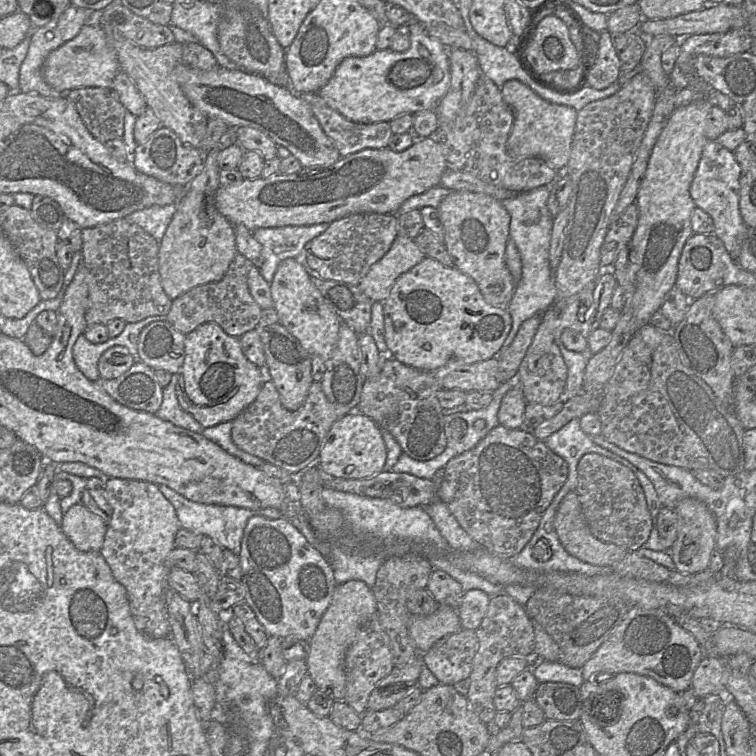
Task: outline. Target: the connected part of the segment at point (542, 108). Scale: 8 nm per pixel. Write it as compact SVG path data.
M509 80L501 88L504 102L514 113L514 122L506 149L515 159L540 158L553 169L565 167L570 159L571 145L578 112L569 106L551 103L518 80Z

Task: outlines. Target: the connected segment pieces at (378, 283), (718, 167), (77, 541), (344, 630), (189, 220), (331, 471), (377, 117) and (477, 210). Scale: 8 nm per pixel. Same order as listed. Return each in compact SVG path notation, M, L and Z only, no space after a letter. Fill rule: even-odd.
M397 235L388 252L370 267L358 287L373 302L383 302L395 281L424 257L415 240Z
M707 140L698 168L690 186L690 195L698 208L709 214L714 224L714 234L723 242L734 260L737 260L747 231L739 209L739 179L741 168L734 152L715 140Z
M80 502L63 514L60 527L79 551L87 553L101 550L108 525Z
M350 580L343 584L336 585L329 606L322 615L317 629L309 641L309 652L306 659L307 674L313 679L317 689L326 691L327 687L332 688L332 696L336 700L344 700L346 693L346 676L344 671L344 657L347 648L354 640L354 637L368 619L377 615L377 603L372 591L365 582Z
M222 145L204 153L204 165L201 172L187 186L185 194L176 204L176 211L159 243L159 273L165 293L172 300L185 294L192 288L223 278L228 267L238 253L233 224L215 207L214 196L220 187L218 154Z
M351 411L339 417L326 434L318 455L318 466L325 476L364 479L384 470L386 446L379 426L368 416Z
M417 20L408 25L410 47L405 52L375 50L365 57L345 58L318 95L350 121L390 122L401 114L435 110L450 85L449 49L429 37Z
M451 191L437 208L444 228L444 245L453 259L454 267L471 277L485 301L507 308L516 282L504 259L509 238L510 214L497 199L470 191Z

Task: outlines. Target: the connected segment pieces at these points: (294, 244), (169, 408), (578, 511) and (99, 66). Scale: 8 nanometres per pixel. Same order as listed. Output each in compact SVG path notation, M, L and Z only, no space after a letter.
M329 223L305 226L258 228L252 232L261 244L258 267L263 278L271 284L279 263L287 258L301 258L305 245L329 227Z
M172 373L171 381L163 387L163 401L155 414L160 419L169 421L176 426L202 434L204 427L190 413L183 410L178 402L177 382L178 373Z
M575 491L566 494L558 505L554 529L571 556L592 565L610 567L629 552L616 544L601 541L591 533Z
M86 23L76 37L47 56L43 65L43 77L53 89L67 94L69 91L81 87L110 89L120 70L116 51L105 31L96 23Z

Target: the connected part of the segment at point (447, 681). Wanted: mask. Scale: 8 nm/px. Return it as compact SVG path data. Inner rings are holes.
M461 628L435 642L422 660L440 684L453 686L468 679L477 647L475 630Z

